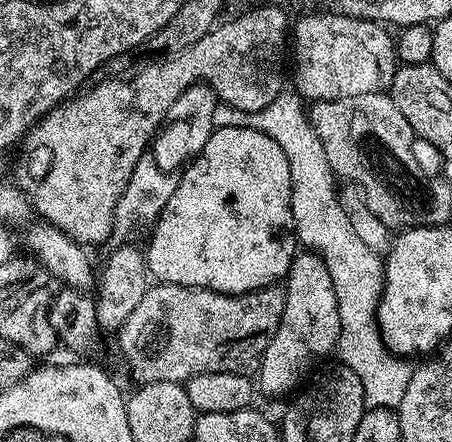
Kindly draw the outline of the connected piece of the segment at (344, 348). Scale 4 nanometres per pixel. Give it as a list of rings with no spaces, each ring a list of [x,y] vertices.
[[[283,92],[269,106],[250,112],[222,102],[215,108],[213,127],[256,129],[274,138],[274,142],[282,147],[290,165],[293,231],[303,247],[323,258],[334,283],[339,318],[336,356],[343,367],[354,371],[361,379],[364,403],[368,408],[397,409],[412,377],[413,365],[405,357],[390,351],[380,336],[376,312],[384,288],[384,260],[359,237],[346,210],[342,209],[335,172],[308,117],[303,99],[294,92]]]

